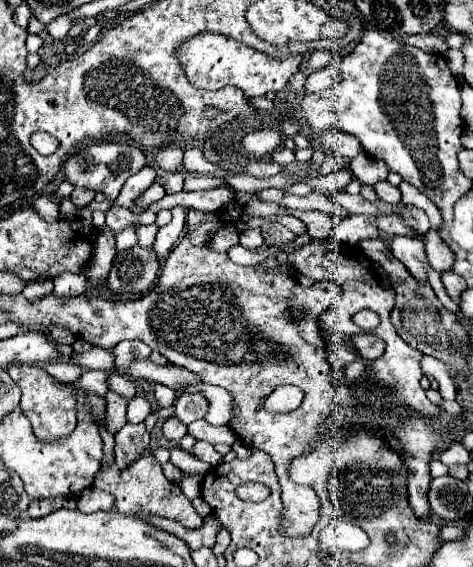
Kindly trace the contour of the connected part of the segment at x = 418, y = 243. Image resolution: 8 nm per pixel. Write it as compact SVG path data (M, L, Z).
M393 237L391 241L393 255L415 275L417 281L427 281L427 257L423 237Z

